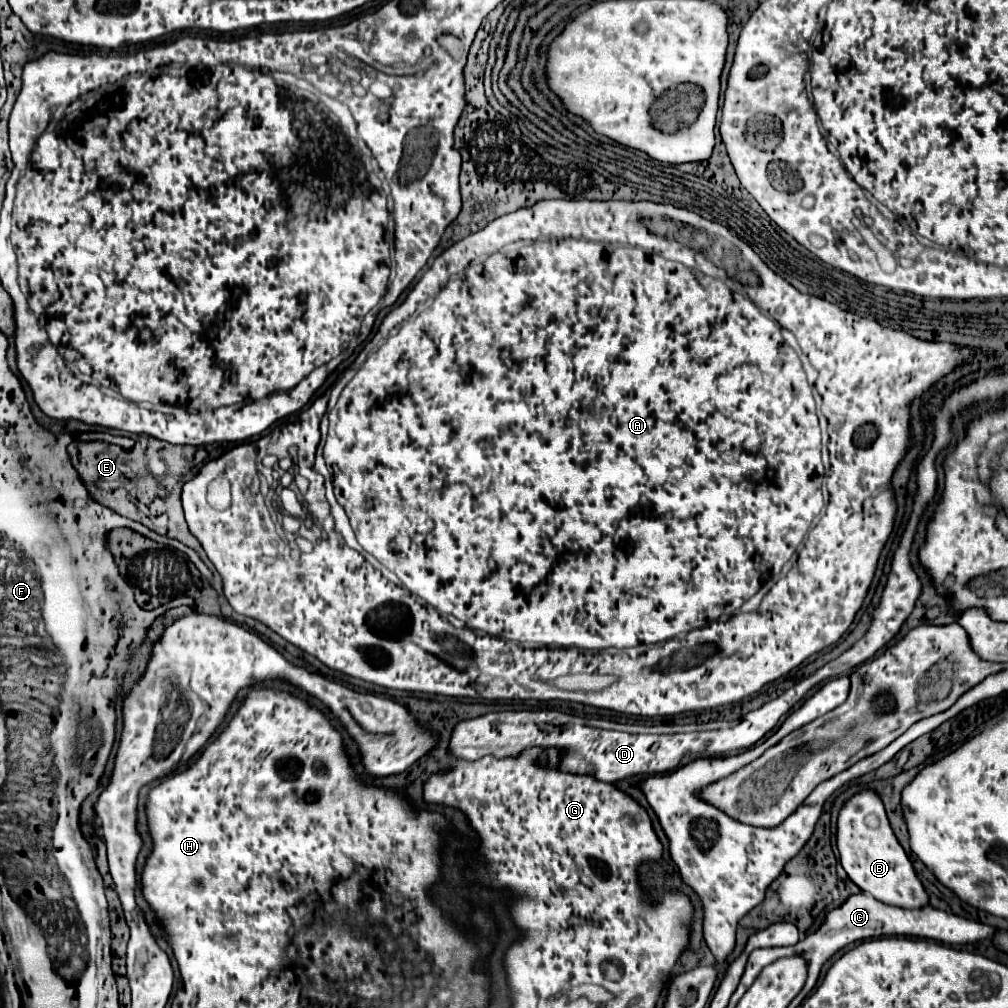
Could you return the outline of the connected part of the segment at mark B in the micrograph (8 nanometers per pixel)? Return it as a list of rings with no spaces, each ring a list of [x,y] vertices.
[[[862,787],[842,805],[838,813],[836,847],[844,871],[860,887],[862,893],[868,893],[882,903],[902,909],[922,909],[930,903],[908,855],[904,853],[900,843],[896,841],[896,835],[890,829],[882,799],[876,791]]]

